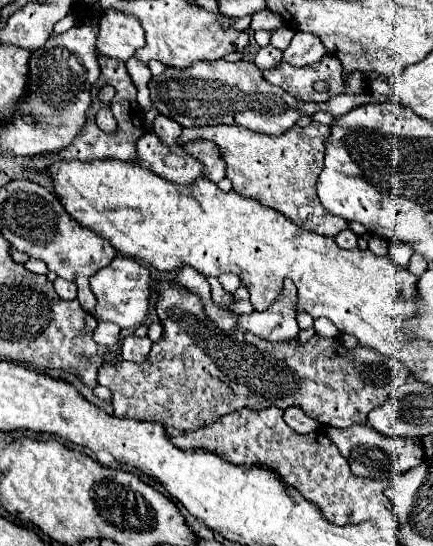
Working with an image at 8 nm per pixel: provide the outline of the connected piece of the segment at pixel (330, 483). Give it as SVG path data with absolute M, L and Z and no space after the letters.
M272 406L266 410L236 410L232 414L226 414L224 418L218 418L212 424L204 424L196 430L186 430L178 436L170 436L170 442L176 448L182 450L208 450L212 454L218 454L220 458L224 458L230 464L252 464L252 466L266 466L268 470L276 472L284 484L296 488L308 502L314 502L322 516L334 524L360 524L360 522L376 522L380 528L386 526L394 526L396 528L396 518L394 518L394 510L392 510L392 502L390 498L384 494L388 480L372 480L372 478L360 478L354 476L346 458L338 452L338 448L330 442L330 438L326 436L326 432L310 432L310 434L296 434L282 418L282 410Z

